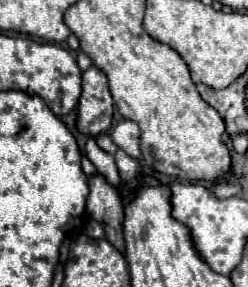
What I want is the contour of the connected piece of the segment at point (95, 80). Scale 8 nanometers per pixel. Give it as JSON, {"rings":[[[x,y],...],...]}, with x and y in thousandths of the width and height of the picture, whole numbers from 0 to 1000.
{"rings":[[[367,226],[335,254],[327,338],[310,359],[310,449],[335,470],[407,470],[448,443],[456,345],[431,303],[431,268]]]}

